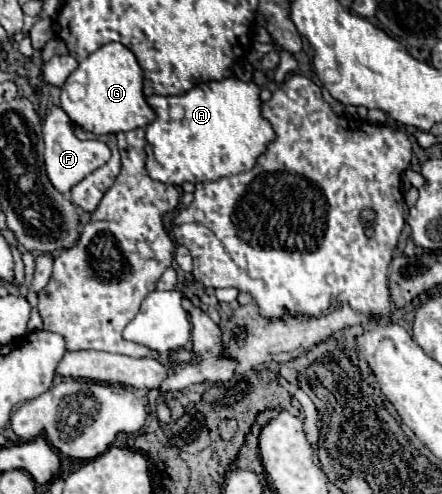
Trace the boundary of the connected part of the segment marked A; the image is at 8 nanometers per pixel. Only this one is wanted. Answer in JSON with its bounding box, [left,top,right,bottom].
[145,77,277,185]

